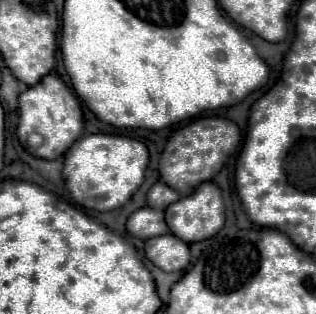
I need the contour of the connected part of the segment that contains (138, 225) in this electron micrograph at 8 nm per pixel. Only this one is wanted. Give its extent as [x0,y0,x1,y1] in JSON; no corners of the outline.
[127,207,169,239]

